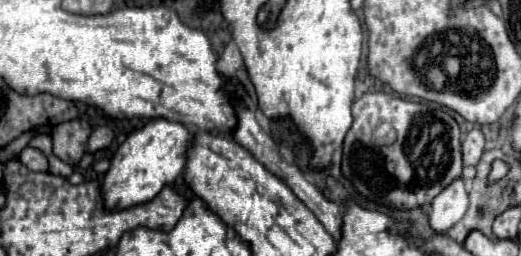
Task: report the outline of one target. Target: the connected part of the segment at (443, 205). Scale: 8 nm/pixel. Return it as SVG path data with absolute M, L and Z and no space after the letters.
M457 179L433 199L429 211L431 229L437 233L445 233L465 215L467 207L469 207L469 195L465 191L463 181Z

